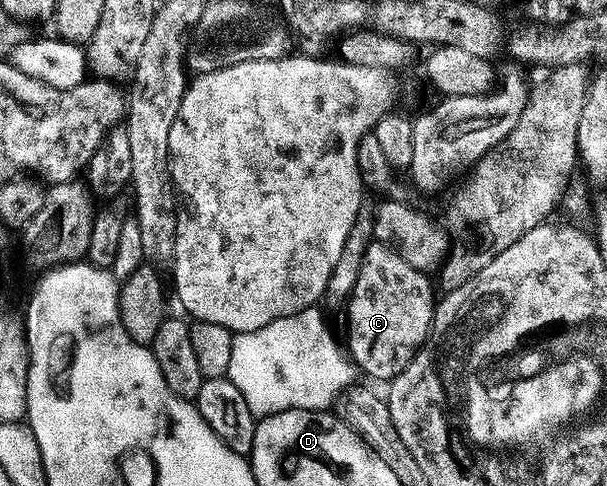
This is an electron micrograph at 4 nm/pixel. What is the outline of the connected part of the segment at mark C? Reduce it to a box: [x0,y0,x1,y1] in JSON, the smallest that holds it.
[344,244,435,383]

